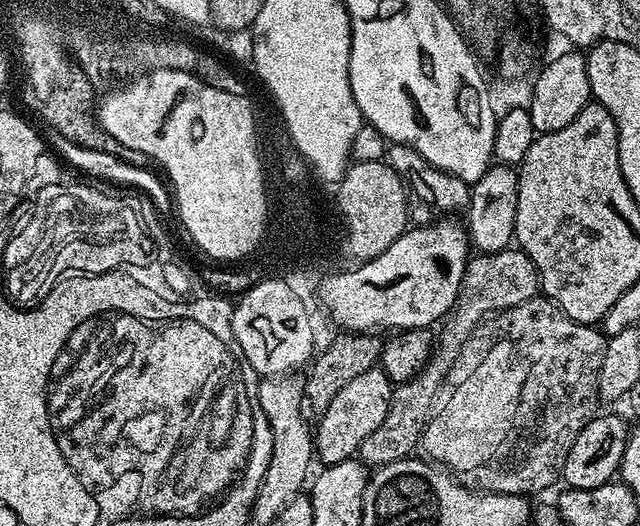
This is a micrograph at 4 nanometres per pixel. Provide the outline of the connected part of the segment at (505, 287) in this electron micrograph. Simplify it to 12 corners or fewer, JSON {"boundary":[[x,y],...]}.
{"boundary":[[525,251],[473,254],[428,364],[393,390],[362,441],[375,469],[421,446],[436,394],[472,332],[537,298]]}

